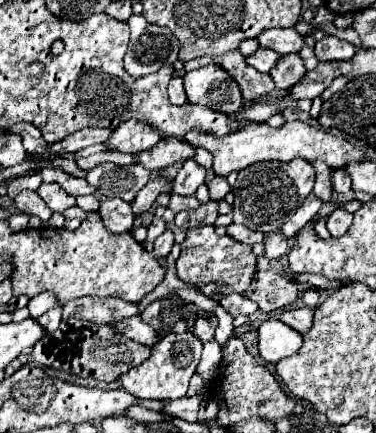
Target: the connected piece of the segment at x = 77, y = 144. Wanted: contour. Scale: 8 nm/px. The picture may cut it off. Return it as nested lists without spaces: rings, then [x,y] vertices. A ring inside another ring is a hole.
[[[87,127],[81,129],[69,137],[65,137],[63,141],[51,145],[51,153],[59,155],[59,153],[77,153],[93,143],[105,143],[111,137],[113,129],[95,129],[95,127]]]

